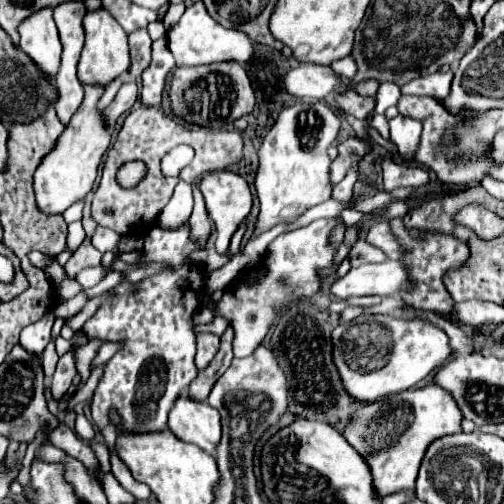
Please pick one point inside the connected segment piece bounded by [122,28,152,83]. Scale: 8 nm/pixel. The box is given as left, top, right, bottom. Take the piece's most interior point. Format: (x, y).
(139, 41)

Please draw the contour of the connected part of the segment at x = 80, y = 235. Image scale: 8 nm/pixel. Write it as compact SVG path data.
M81 221L69 225L69 235L67 235L67 239L69 239L67 251L63 251L61 257L57 257L57 261L59 261L61 265L65 265L65 261L67 261L67 259L77 251L77 247L85 241L85 231L83 231L83 227L81 227Z

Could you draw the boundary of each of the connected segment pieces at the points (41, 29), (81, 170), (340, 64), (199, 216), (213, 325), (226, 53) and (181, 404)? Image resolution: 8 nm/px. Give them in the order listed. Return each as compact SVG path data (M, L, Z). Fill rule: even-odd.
M45 7L29 15L19 25L19 35L21 49L31 57L35 67L39 67L39 71L53 81L61 63L61 43L53 21L53 9Z
M85 87L85 99L77 113L71 117L65 131L61 133L61 139L57 139L57 147L53 147L53 151L45 155L45 159L39 163L33 177L35 203L39 211L45 211L49 215L61 215L73 203L83 201L85 195L93 189L97 167L111 141L111 135L101 121L101 113L95 111L95 103L101 97L101 93L103 87Z
M345 57L345 59L337 59L337 63L331 63L331 69L335 73L343 73L347 79L355 75L355 61L351 57Z
M196 183L191 185L194 197L195 207L193 207L193 213L191 213L191 231L195 231L195 241L199 245L205 245L211 231L213 231L213 225L211 225L211 219L207 217L207 211L205 211L205 203L203 203L203 197L199 193L199 188Z
M215 315L215 319L209 325L201 325L199 331L211 331L215 335L221 335L227 329L229 323L225 323L225 319L221 319L221 315Z
M195 1L185 9L179 23L167 33L167 41L177 65L209 65L217 61L245 63L253 57L253 41L241 31L221 27L213 17L209 17L203 1Z
M181 395L169 411L167 427L187 443L201 447L205 453L213 455L215 445L221 439L219 413L209 403L197 403L189 395Z

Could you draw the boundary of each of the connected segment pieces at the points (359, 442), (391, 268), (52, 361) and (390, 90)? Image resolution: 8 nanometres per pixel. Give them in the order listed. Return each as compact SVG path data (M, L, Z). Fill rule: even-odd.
M427 385L421 389L409 389L405 393L397 393L397 395L389 395L385 399L379 399L375 403L369 403L365 407L361 407L361 411L357 411L357 415L349 417L349 427L345 427L345 439L349 445L353 445L353 449L365 459L365 463L369 463L369 471L373 475L373 489L377 491L377 499L383 499L391 493L397 491L415 491L415 479L417 479L417 471L419 471L419 463L425 455L425 449L429 447L429 443L433 439L439 439L443 435L451 435L451 433L459 433L461 431L461 411L455 403L455 399L441 387L437 385Z
M383 261L379 265L363 265L352 268L345 276L337 277L329 291L337 299L349 299L359 295L395 295L397 289L407 289L407 271L399 261Z
M51 341L51 343L45 347L45 351L43 351L43 369L45 369L45 385L47 385L47 387L49 387L49 383L51 383L51 375L53 375L53 371L55 371L57 359L59 359L59 355L57 355L57 351L55 351L55 341Z
M381 83L377 91L375 111L379 115L385 115L387 107L397 105L397 101L399 101L399 87L395 83Z

